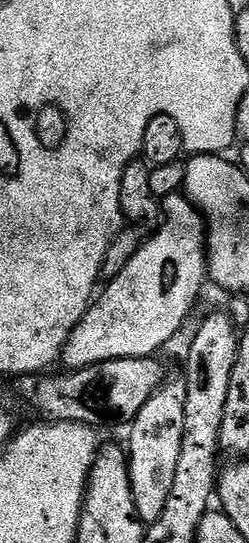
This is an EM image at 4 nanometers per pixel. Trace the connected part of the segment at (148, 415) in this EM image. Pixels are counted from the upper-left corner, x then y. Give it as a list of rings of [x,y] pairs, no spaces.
[[[169,377],[131,422],[132,435],[128,438],[126,453],[128,471],[132,477],[132,495],[136,501],[136,512],[141,522],[150,524],[162,516],[170,488],[174,484],[174,471],[178,469],[178,451],[182,449],[182,420],[186,384],[183,377]]]

